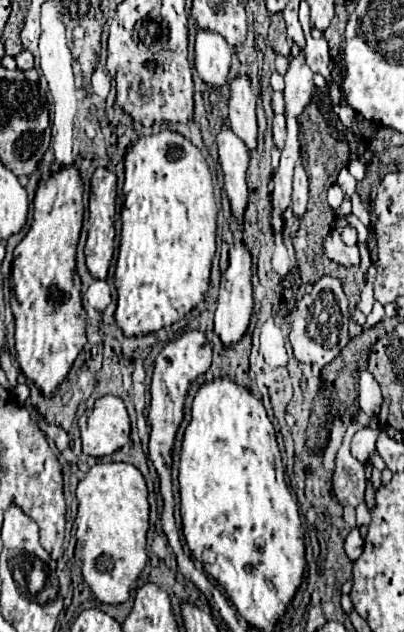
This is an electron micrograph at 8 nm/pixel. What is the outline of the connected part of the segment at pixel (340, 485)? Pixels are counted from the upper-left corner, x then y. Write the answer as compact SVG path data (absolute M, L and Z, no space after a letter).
M360 418L354 419L347 428L343 445L337 451L337 465L333 471L333 493L341 505L357 507L365 497L365 467L349 451L349 441L363 426Z

